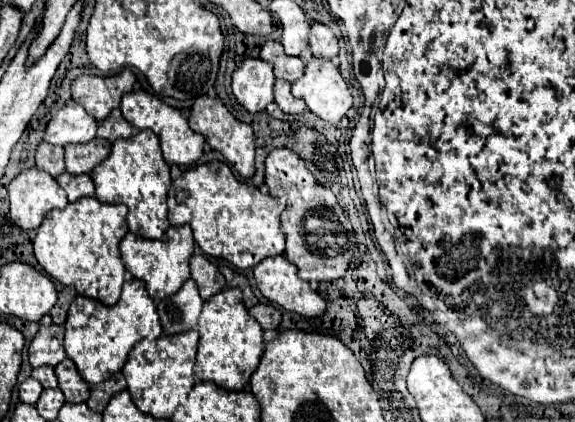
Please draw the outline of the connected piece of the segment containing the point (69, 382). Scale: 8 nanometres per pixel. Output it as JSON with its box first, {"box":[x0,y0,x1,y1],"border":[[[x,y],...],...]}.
{"box":[55,359,89,403],"border":[[[71,359],[61,361],[55,367],[55,375],[59,379],[59,389],[65,395],[67,403],[83,403],[89,397],[89,385],[81,379],[81,375],[75,369],[75,363]]]}

